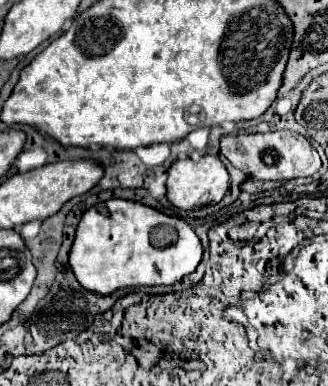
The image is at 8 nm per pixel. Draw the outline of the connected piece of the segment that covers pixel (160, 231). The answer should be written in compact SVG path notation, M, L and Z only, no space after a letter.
M112 198L108 202L96 204L84 212L78 228L76 240L70 250L70 266L78 278L78 282L92 292L110 294L118 288L132 288L132 286L170 286L180 282L186 274L192 274L202 260L202 242L198 234L192 230L188 222L176 216L168 216L158 212L146 204Z

